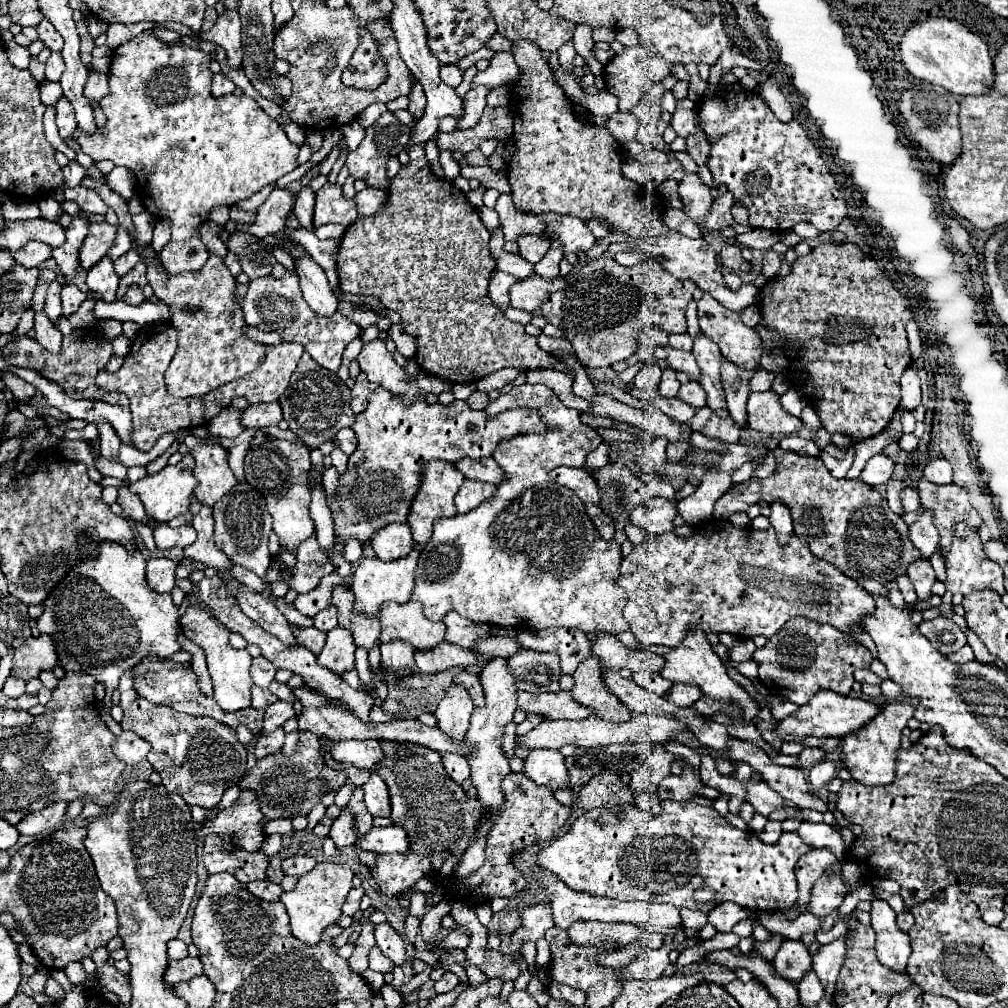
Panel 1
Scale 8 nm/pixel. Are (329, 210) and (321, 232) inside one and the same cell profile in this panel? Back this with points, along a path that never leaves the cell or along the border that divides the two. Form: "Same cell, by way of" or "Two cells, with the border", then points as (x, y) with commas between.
Two cells, with the border (317, 228), (327, 224), (342, 224), (347, 228)

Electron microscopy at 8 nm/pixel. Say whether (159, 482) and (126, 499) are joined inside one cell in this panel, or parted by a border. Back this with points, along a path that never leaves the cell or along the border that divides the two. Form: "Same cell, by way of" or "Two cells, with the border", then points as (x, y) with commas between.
Two cells, with the border (127, 484), (130, 491), (138, 495), (151, 520)

